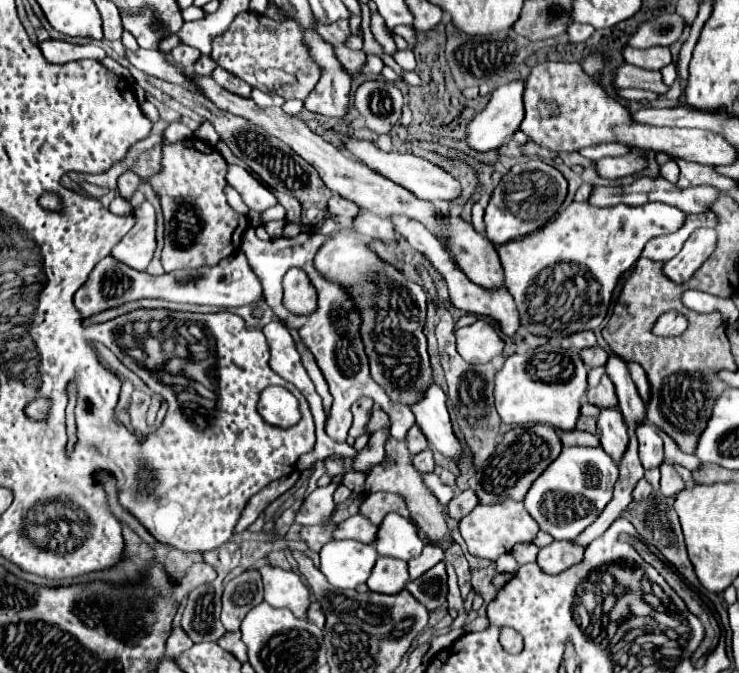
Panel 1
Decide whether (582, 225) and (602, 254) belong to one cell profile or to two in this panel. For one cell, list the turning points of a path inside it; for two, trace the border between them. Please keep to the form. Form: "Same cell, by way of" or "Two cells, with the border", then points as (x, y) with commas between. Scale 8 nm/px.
Same cell, by way of (599, 238)

